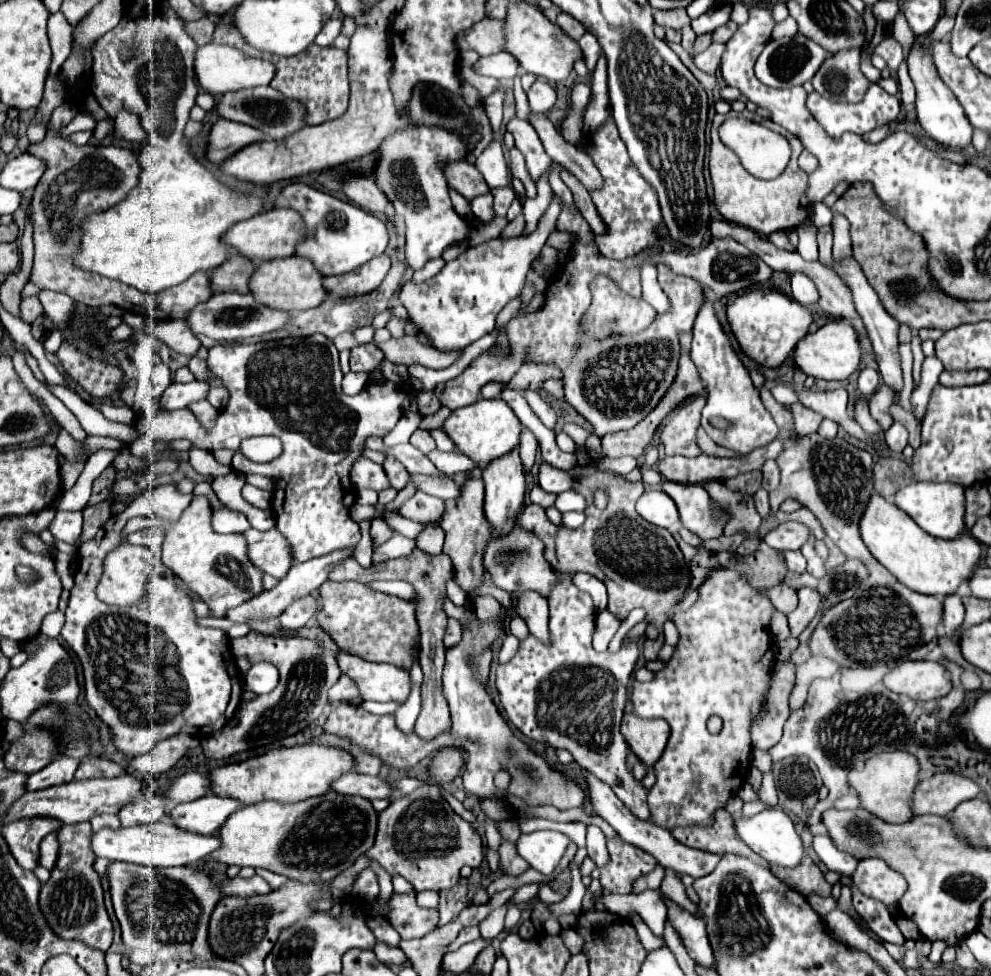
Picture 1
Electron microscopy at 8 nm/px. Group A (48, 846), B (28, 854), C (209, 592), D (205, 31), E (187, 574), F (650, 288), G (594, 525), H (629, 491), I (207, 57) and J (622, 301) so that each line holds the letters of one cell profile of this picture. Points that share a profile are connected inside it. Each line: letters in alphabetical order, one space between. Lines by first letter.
A
B
C E
D
F
G H
I
J

